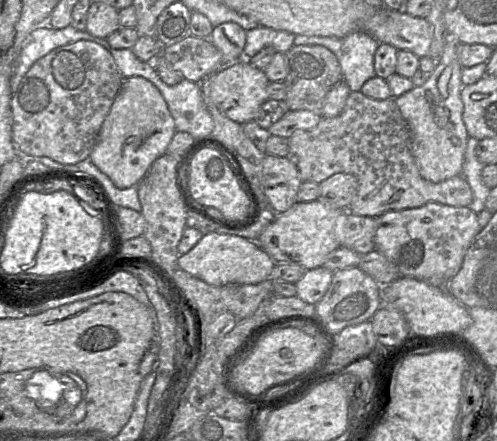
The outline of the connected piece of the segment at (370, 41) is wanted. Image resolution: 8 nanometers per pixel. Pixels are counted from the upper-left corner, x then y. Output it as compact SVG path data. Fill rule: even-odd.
M354 31L344 37L295 35L294 45L321 45L338 59L342 80L351 91L361 90L364 83L376 76L374 55L379 42L366 31Z

